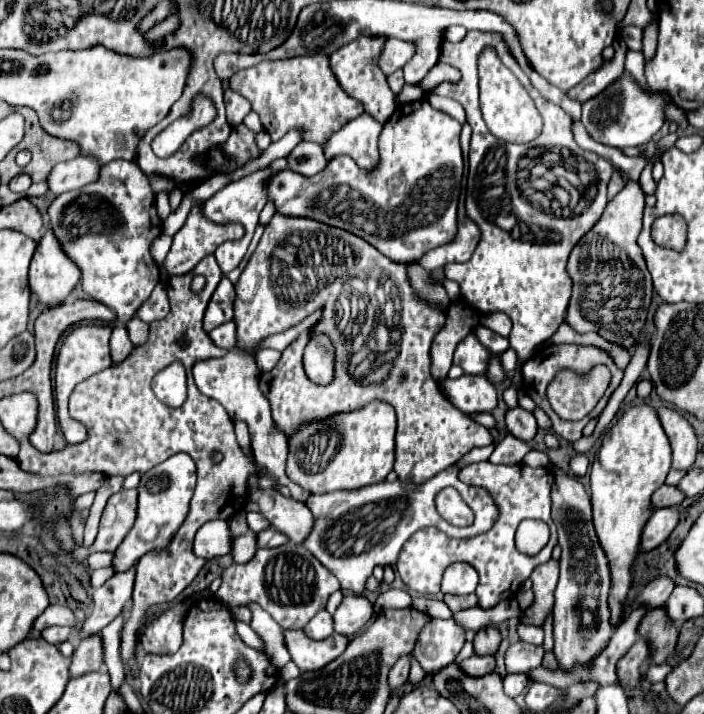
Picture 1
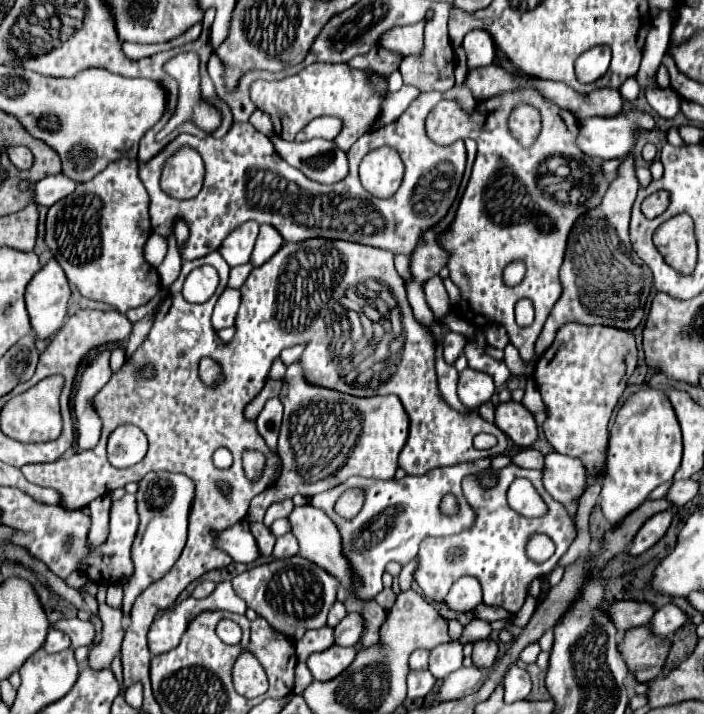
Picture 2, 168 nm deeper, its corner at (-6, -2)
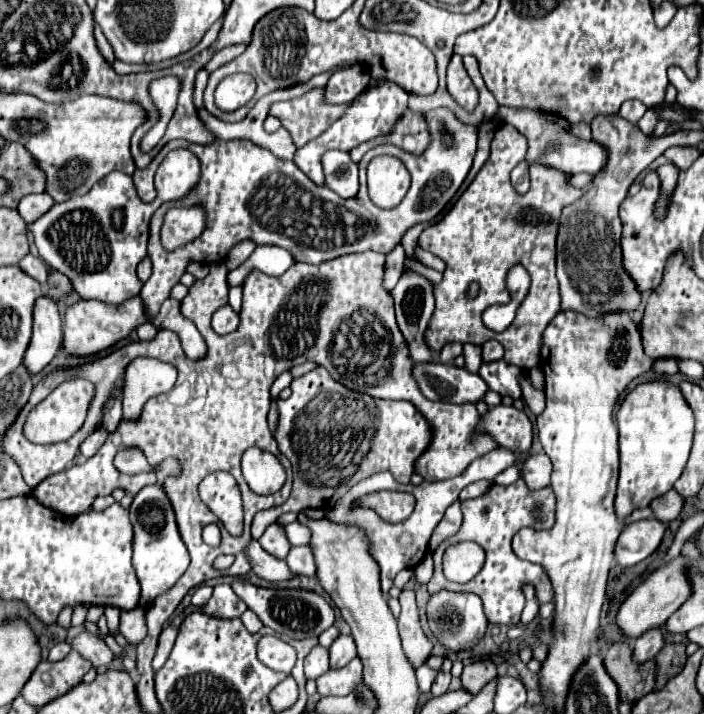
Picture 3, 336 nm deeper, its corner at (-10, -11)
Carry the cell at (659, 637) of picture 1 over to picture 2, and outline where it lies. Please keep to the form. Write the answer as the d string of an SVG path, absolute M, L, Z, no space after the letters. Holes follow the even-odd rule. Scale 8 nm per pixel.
M647 626L631 628L625 632L619 652L627 662L635 682L649 682L661 674L665 658L669 654L671 640L653 636Z

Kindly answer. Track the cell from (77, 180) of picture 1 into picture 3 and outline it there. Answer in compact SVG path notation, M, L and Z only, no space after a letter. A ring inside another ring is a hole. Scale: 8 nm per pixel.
M33 193L33 195L27 195L21 199L17 211L19 215L27 221L27 223L35 223L39 217L43 217L51 207L55 205L55 201L51 199L51 195L47 193Z

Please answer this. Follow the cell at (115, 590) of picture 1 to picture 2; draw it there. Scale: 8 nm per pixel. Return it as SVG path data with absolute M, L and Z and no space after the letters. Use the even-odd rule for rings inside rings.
M111 584L107 588L107 604L117 608L117 606L121 606L121 600L123 600L123 588L119 584Z

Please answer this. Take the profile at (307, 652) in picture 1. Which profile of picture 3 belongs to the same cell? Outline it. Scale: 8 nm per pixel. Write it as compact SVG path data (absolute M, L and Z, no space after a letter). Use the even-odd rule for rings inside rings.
M355 657L349 665L341 669L329 669L317 679L317 691L321 697L327 695L347 695L361 683L361 661Z

